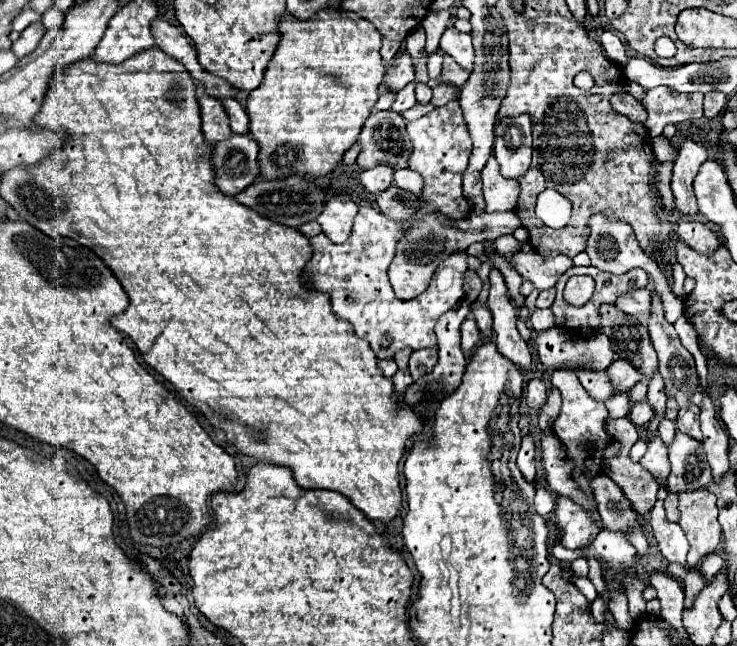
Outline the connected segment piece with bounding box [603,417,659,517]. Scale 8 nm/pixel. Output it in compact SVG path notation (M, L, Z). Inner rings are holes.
M609 417L609 419L605 421L605 431L607 431L607 435L611 437L611 443L609 443L607 451L605 451L603 473L605 473L607 477L611 477L611 479L621 487L623 495L625 495L625 497L629 499L629 503L633 505L633 511L635 511L637 515L645 517L645 515L653 509L653 505L655 505L655 501L657 501L655 495L657 495L659 485L657 485L657 481L653 479L653 475L649 475L649 471L647 471L643 465L633 463L631 457L629 457L629 451L631 451L633 443L639 439L637 427L635 427L627 417L623 417L623 419L611 419L611 417Z

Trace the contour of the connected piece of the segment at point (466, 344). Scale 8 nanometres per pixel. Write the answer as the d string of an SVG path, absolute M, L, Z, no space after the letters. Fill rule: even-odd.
M467 317L461 325L461 349L463 351L473 351L481 343L481 331L477 329L477 323L473 317Z

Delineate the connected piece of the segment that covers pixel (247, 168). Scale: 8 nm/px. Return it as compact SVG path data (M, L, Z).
M233 135L225 143L215 145L213 165L217 169L217 187L225 195L237 195L259 177L257 161L259 145L249 135Z

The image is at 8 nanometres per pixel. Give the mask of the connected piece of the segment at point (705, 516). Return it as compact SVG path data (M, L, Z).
M697 489L693 493L679 497L679 511L681 511L679 525L691 545L689 555L687 555L687 565L697 567L703 561L703 557L707 557L709 553L713 553L717 549L717 545L721 541L721 525L717 523L717 505L715 505L713 495L709 495L709 491Z

